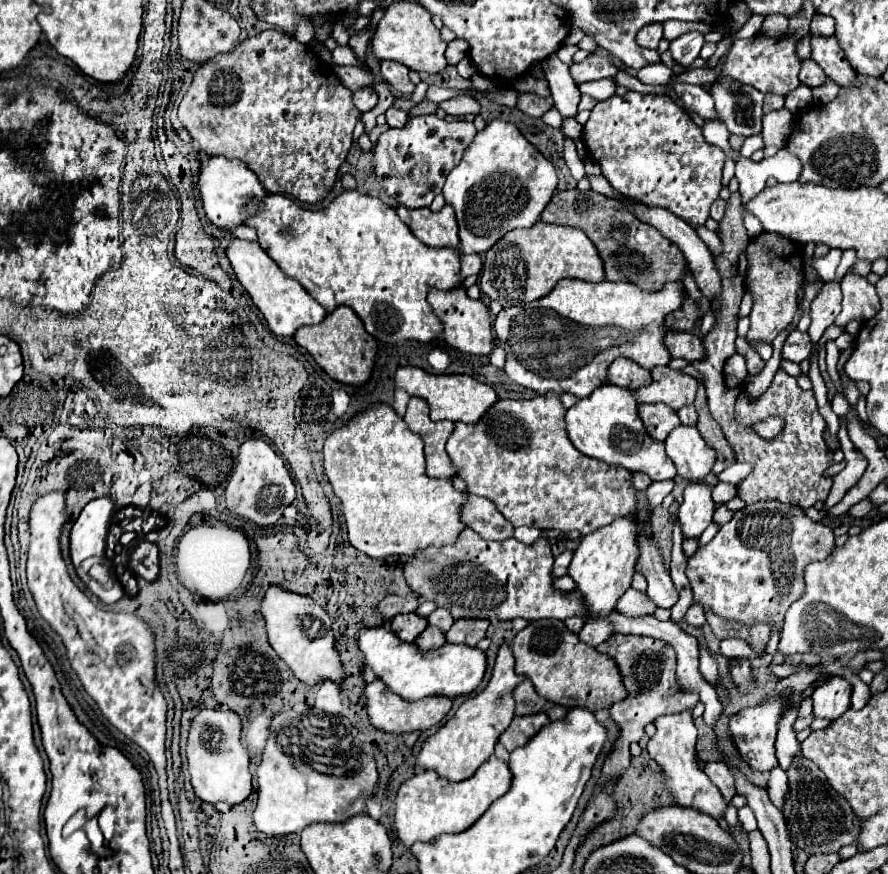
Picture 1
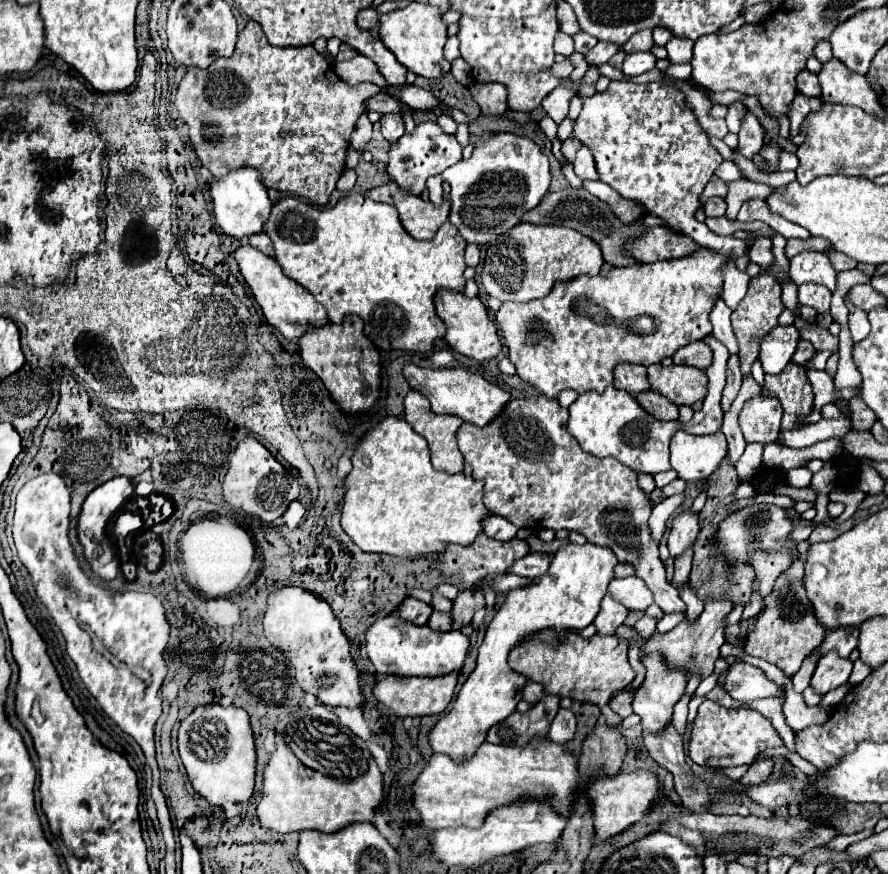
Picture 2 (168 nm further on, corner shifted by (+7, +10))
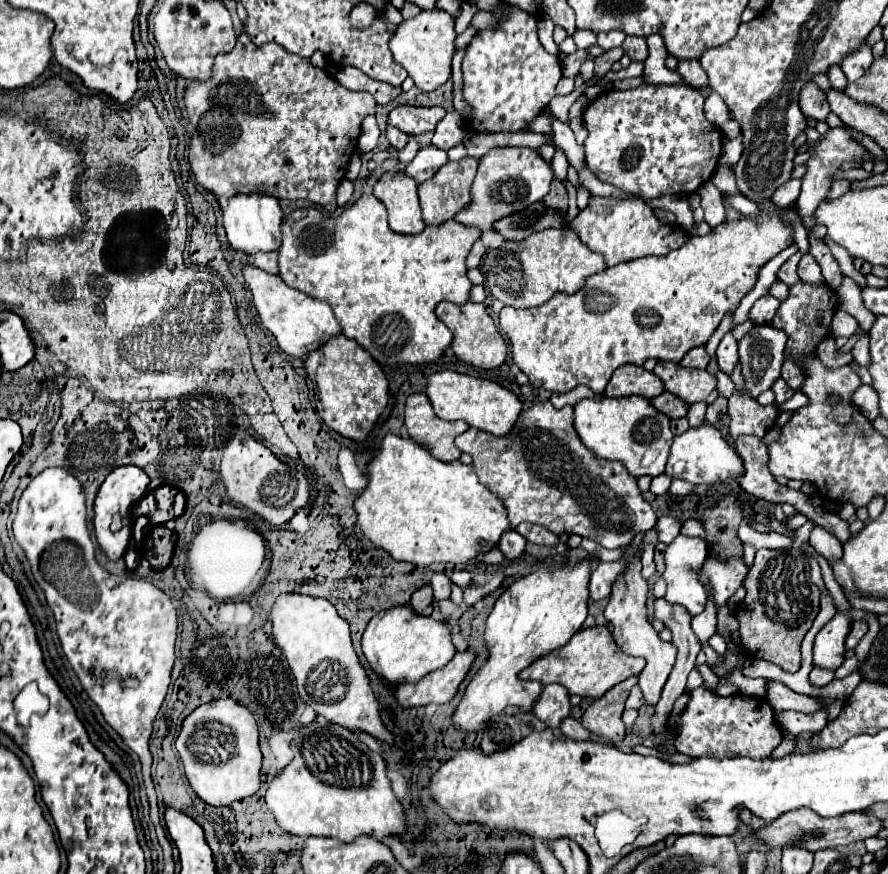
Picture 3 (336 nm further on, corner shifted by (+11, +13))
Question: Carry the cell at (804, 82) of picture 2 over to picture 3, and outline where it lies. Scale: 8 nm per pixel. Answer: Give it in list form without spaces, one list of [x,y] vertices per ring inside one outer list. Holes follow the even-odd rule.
[[[807,82],[807,86],[803,86],[799,96],[799,106],[805,116],[811,116],[815,120],[825,120],[827,114],[831,112],[827,96],[815,82]]]

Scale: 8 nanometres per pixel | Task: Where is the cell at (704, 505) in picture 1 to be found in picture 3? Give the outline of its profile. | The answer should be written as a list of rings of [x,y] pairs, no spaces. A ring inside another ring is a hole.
[[[679,534],[665,550],[663,580],[667,582],[667,598],[671,604],[685,606],[693,616],[701,614],[705,608],[705,602],[707,602],[707,594],[705,594],[703,586],[699,584],[699,570],[703,568],[705,558],[707,558],[707,544],[703,538]]]

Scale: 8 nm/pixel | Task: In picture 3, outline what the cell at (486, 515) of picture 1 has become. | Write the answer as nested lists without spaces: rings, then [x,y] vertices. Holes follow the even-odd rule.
[[[507,530],[507,532],[503,532],[503,536],[501,536],[501,540],[499,540],[499,550],[503,550],[503,554],[505,554],[505,558],[517,558],[521,552],[523,552],[523,548],[525,548],[525,538],[517,532],[517,530]]]

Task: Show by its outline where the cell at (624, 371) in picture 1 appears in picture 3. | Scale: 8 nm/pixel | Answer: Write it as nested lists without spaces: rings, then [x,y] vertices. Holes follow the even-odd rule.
[[[621,366],[615,370],[611,382],[605,388],[605,396],[643,396],[643,398],[655,398],[663,392],[663,382],[659,378],[645,370],[643,366]]]

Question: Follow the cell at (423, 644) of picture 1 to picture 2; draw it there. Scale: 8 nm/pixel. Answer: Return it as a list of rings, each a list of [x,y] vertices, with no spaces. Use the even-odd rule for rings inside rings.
[[[433,611],[433,615],[431,615],[431,619],[429,619],[427,625],[431,625],[431,629],[435,629],[435,631],[449,631],[451,623],[453,623],[453,619],[451,619],[449,613]]]

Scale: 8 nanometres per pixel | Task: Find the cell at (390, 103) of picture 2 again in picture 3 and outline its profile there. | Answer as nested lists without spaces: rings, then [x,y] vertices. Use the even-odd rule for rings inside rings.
[[[395,106],[389,114],[389,124],[407,134],[421,134],[435,130],[443,116],[445,110],[441,106]]]

